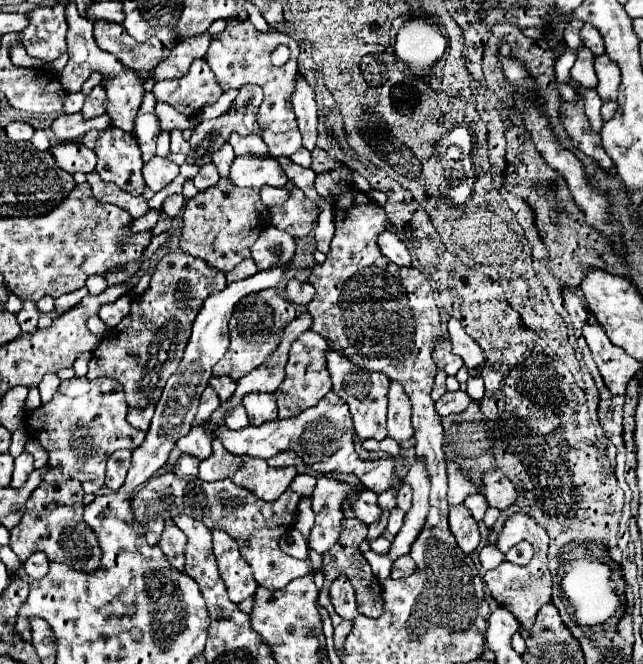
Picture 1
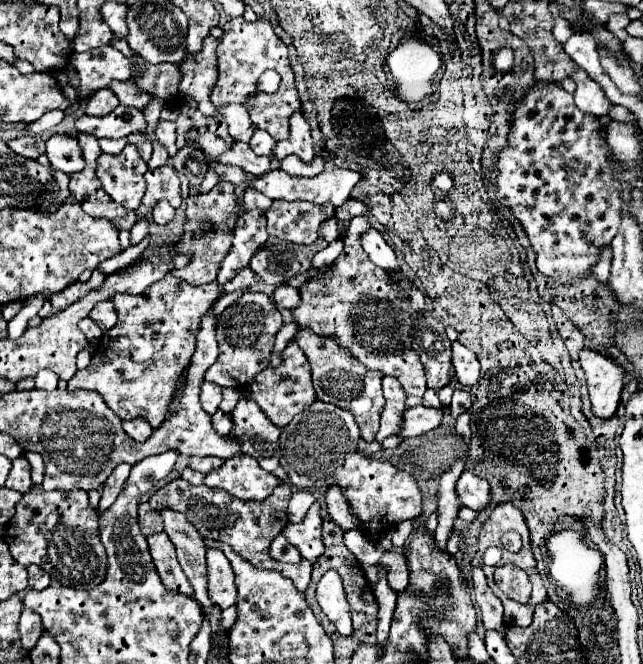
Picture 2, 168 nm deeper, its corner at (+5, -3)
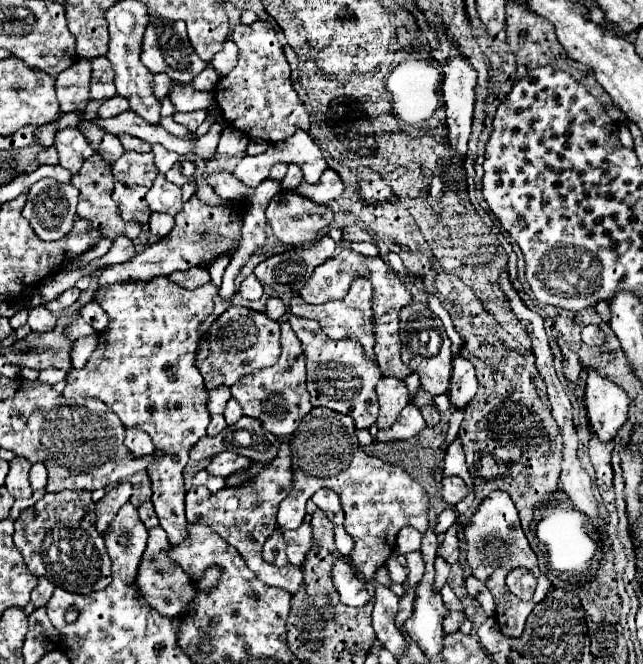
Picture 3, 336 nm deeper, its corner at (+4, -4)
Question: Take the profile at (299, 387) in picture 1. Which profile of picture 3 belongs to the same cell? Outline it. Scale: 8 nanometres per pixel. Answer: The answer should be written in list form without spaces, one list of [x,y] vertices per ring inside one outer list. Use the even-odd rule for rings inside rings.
[[[281,322],[281,356],[279,362],[271,368],[255,372],[255,376],[245,376],[239,380],[239,384],[231,386],[233,398],[241,404],[243,412],[247,416],[259,418],[269,432],[275,436],[291,436],[295,432],[295,424],[313,408],[311,406],[311,396],[307,392],[305,384],[305,358],[301,350],[301,342],[297,340],[295,332],[291,330],[289,322]]]

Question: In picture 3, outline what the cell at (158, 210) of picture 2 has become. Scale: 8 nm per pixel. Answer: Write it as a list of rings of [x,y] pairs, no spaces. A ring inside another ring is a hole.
[[[153,212],[151,218],[149,218],[149,226],[151,226],[151,232],[157,234],[157,236],[167,236],[173,228],[173,216],[167,216],[167,214],[161,214],[161,212]]]

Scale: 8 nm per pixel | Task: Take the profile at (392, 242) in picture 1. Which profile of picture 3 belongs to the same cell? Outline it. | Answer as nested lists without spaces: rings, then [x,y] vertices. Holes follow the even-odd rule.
[[[349,226],[349,228],[345,228],[343,238],[345,238],[345,240],[349,240],[349,242],[373,242],[373,244],[375,244],[373,236],[371,236],[369,232],[361,230],[359,226]]]

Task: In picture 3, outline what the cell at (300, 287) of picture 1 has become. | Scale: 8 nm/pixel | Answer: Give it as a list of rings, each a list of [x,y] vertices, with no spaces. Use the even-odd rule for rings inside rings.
[[[269,296],[269,300],[267,300],[267,316],[271,316],[273,320],[279,320],[285,312],[287,312],[285,302],[279,296]]]

